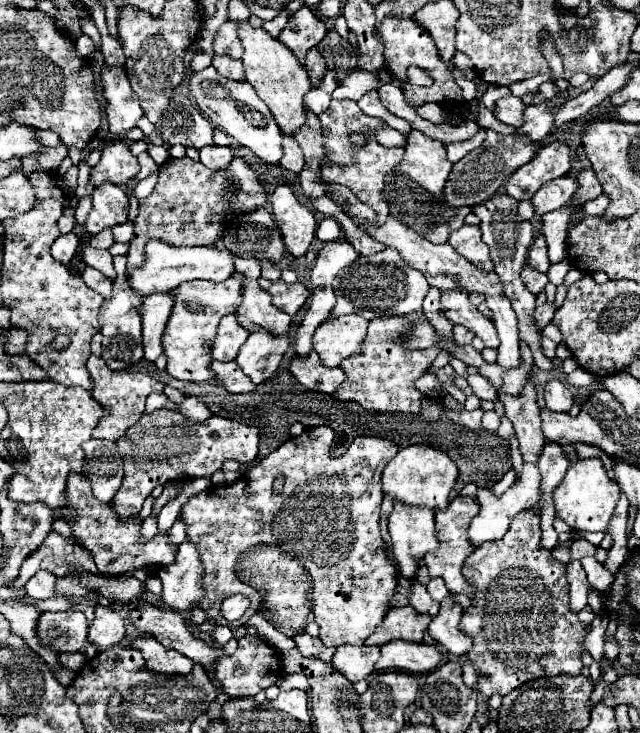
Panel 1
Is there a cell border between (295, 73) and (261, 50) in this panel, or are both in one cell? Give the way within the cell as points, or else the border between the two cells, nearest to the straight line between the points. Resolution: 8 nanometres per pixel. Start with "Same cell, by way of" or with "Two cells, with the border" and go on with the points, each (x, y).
Same cell, by way of (279, 60)

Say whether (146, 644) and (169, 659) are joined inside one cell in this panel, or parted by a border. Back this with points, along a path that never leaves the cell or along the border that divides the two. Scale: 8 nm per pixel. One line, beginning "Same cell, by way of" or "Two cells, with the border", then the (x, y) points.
Same cell, by way of (160, 653)

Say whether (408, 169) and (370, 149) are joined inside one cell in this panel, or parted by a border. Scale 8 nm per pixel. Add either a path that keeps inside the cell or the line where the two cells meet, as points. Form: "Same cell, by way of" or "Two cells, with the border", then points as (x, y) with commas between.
Two cells, with the border (389, 216), (389, 207), (385, 198), (385, 180), (390, 173), (394, 172), (394, 169), (400, 164), (400, 161), (402, 161), (405, 153), (405, 147)

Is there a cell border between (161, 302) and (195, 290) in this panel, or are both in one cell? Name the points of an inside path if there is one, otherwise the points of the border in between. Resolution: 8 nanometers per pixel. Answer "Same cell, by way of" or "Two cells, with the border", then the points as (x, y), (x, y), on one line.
Two cells, with the border (164, 354), (162, 337), (164, 331), (166, 330), (167, 322), (170, 320), (171, 310), (172, 307), (174, 307), (175, 303), (175, 293), (173, 291)

